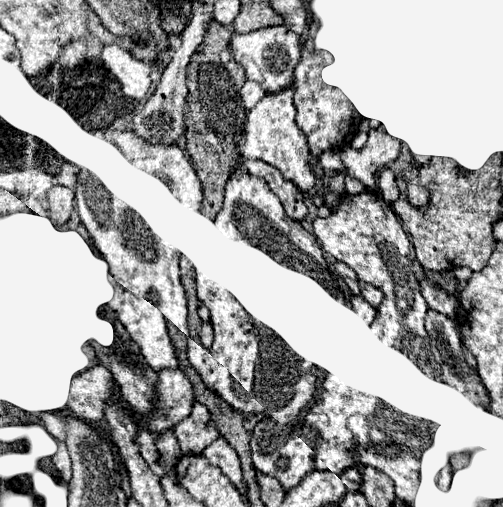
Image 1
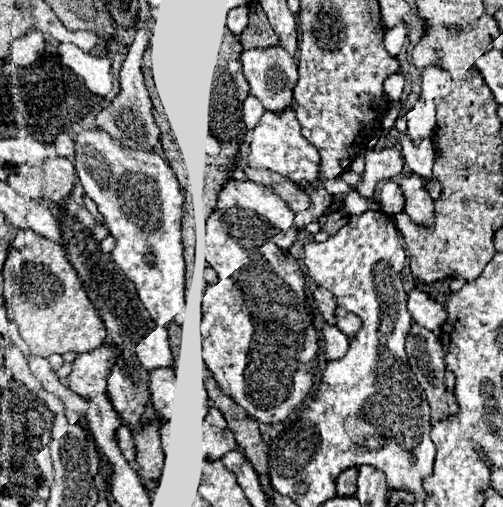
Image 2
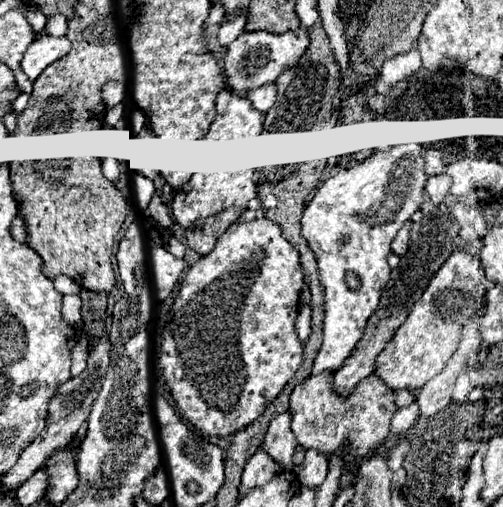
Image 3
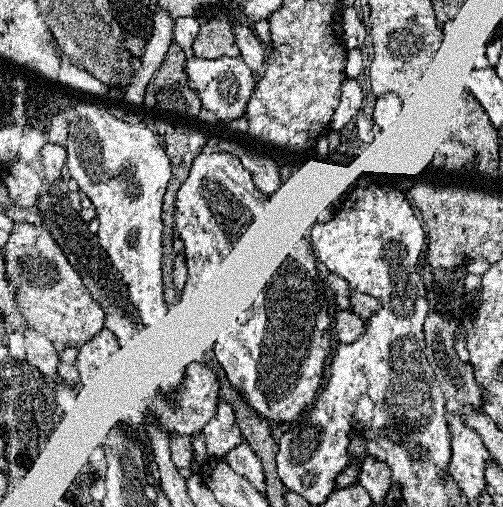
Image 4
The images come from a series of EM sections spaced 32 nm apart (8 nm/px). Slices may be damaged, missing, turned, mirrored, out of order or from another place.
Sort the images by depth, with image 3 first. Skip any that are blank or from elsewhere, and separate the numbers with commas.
3, 4, 1, 2

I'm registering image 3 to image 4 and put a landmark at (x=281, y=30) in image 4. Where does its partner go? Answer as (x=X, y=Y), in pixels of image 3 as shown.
(x=198, y=8)

